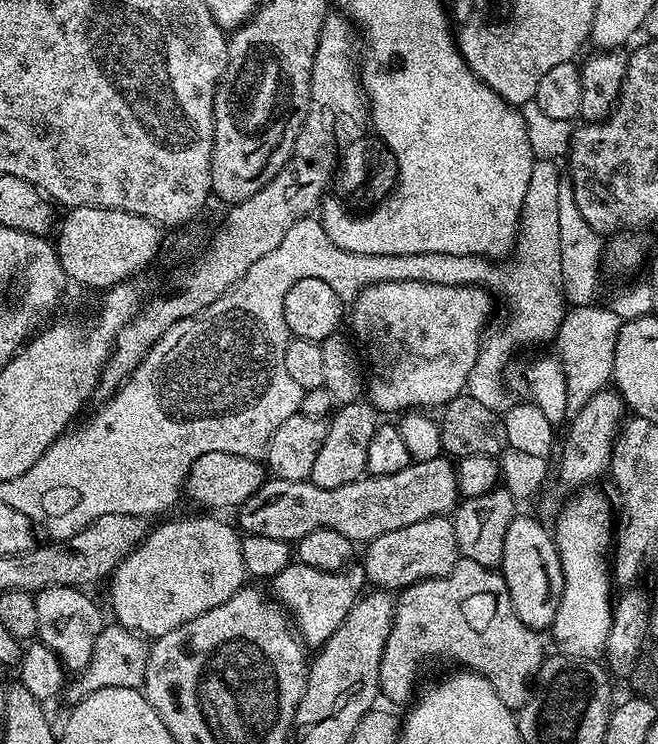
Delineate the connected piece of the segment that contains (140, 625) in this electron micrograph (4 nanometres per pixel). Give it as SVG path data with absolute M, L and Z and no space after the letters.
M215 515L192 516L189 520L168 520L151 529L138 547L122 563L112 569L112 612L115 623L131 632L138 632L145 638L155 638L178 630L190 618L222 606L246 584L246 573L242 562L242 536L231 523L215 520Z

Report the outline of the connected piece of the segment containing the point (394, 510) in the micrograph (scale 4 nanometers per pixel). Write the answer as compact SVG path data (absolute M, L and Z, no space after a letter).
M447 455L430 458L430 462L413 462L406 470L398 470L398 474L382 474L369 476L367 474L354 482L346 482L346 486L323 488L306 480L278 480L268 478L256 493L242 502L235 509L235 523L241 533L253 536L262 534L262 538L278 538L295 542L301 540L319 528L338 530L346 539L353 542L367 542L382 534L390 534L390 530L402 530L402 526L414 526L414 522L422 522L426 518L455 513L458 501L461 499L456 477L456 464Z

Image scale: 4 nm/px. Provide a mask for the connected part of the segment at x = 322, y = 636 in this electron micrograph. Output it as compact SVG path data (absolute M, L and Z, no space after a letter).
M293 562L286 566L286 570L282 570L282 574L273 576L270 581L271 595L294 621L300 639L312 650L319 650L328 641L330 634L342 626L346 614L350 614L361 595L360 587L365 587L365 584L364 569L356 562L339 572L327 572L309 564Z

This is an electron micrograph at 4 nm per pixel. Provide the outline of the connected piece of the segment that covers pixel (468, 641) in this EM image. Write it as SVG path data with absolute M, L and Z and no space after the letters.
M461 558L449 576L420 580L395 597L390 638L382 650L380 691L383 699L407 705L413 699L420 663L441 656L489 680L498 698L508 708L519 710L532 695L540 665L546 659L540 639L541 633L518 618L503 575L495 568Z

